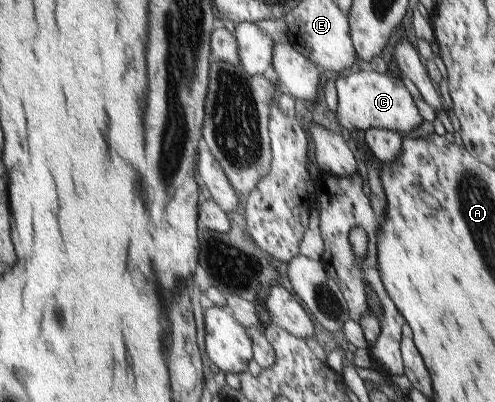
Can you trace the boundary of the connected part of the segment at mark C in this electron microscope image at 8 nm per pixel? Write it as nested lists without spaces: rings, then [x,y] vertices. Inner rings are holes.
[[[356,68],[334,78],[338,91],[336,118],[342,127],[349,131],[385,128],[405,136],[424,121],[416,100],[413,100],[405,84],[393,76],[387,76],[387,73],[379,74],[370,68]]]

